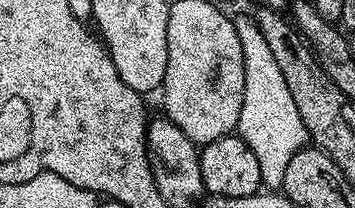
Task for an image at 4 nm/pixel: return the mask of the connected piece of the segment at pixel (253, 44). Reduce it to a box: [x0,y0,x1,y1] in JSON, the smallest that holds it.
[233,16,310,189]

